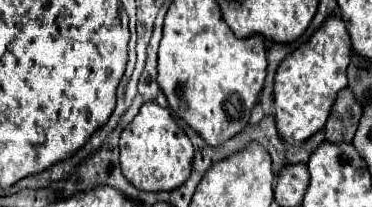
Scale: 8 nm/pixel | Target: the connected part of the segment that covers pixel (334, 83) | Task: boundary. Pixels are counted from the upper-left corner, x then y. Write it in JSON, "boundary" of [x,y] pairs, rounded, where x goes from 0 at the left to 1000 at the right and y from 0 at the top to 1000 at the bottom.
{"boundary":[[[887,77],[823,213],[769,271],[769,290],[747,319],[737,386],[737,580],[747,647],[769,696],[796,705],[823,686],[871,618],[903,454],[935,406],[930,329],[941,309],[941,261],[941,174],[919,87]]]}

